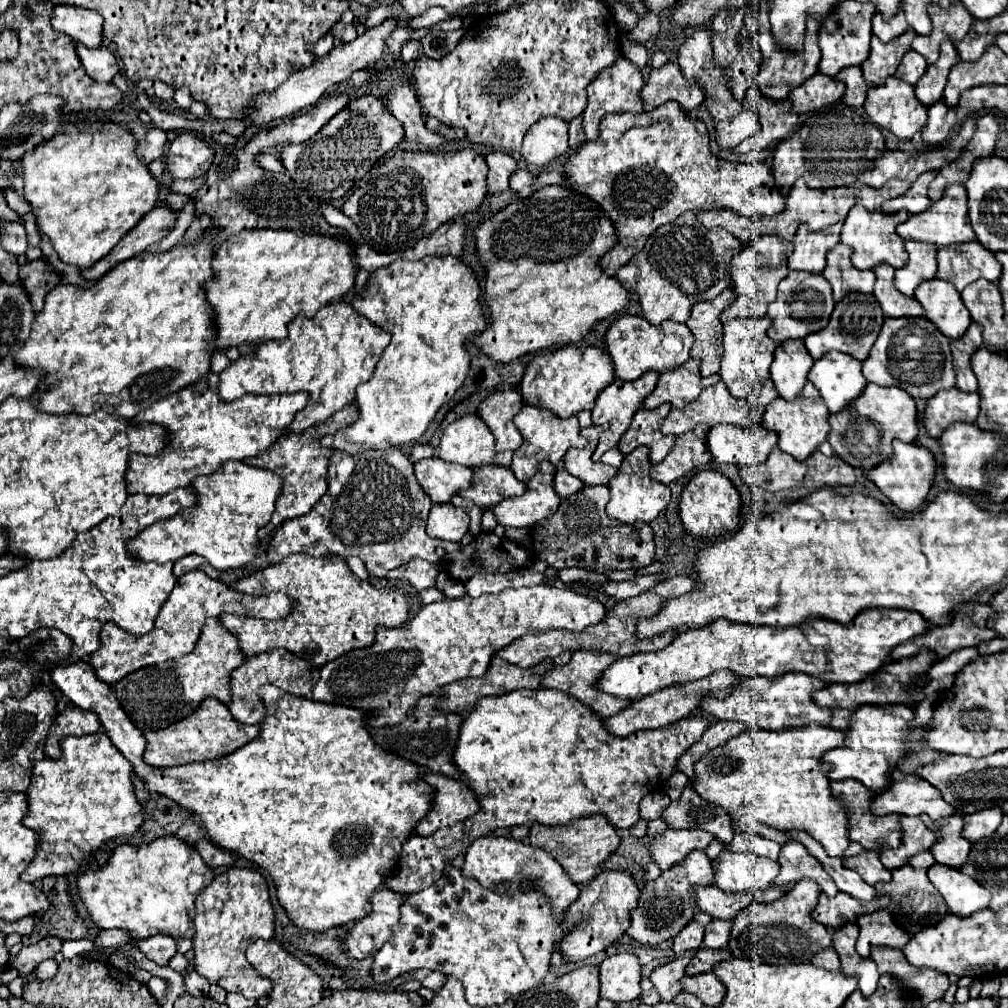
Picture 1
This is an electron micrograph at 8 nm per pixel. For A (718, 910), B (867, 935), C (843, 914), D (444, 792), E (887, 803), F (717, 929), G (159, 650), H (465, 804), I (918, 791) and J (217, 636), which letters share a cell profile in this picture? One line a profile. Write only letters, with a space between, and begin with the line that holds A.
A
B
C
D H
E I
F
G
J

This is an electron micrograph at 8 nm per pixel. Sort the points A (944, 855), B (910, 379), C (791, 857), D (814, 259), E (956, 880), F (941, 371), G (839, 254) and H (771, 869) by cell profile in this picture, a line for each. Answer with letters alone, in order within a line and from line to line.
A
B F
C
D
E
G
H

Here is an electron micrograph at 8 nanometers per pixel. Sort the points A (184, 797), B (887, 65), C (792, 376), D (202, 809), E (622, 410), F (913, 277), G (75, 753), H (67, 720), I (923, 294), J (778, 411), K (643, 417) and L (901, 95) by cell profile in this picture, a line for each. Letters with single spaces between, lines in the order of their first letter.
A D
B
C
E
F
G
H
I
J
K
L

